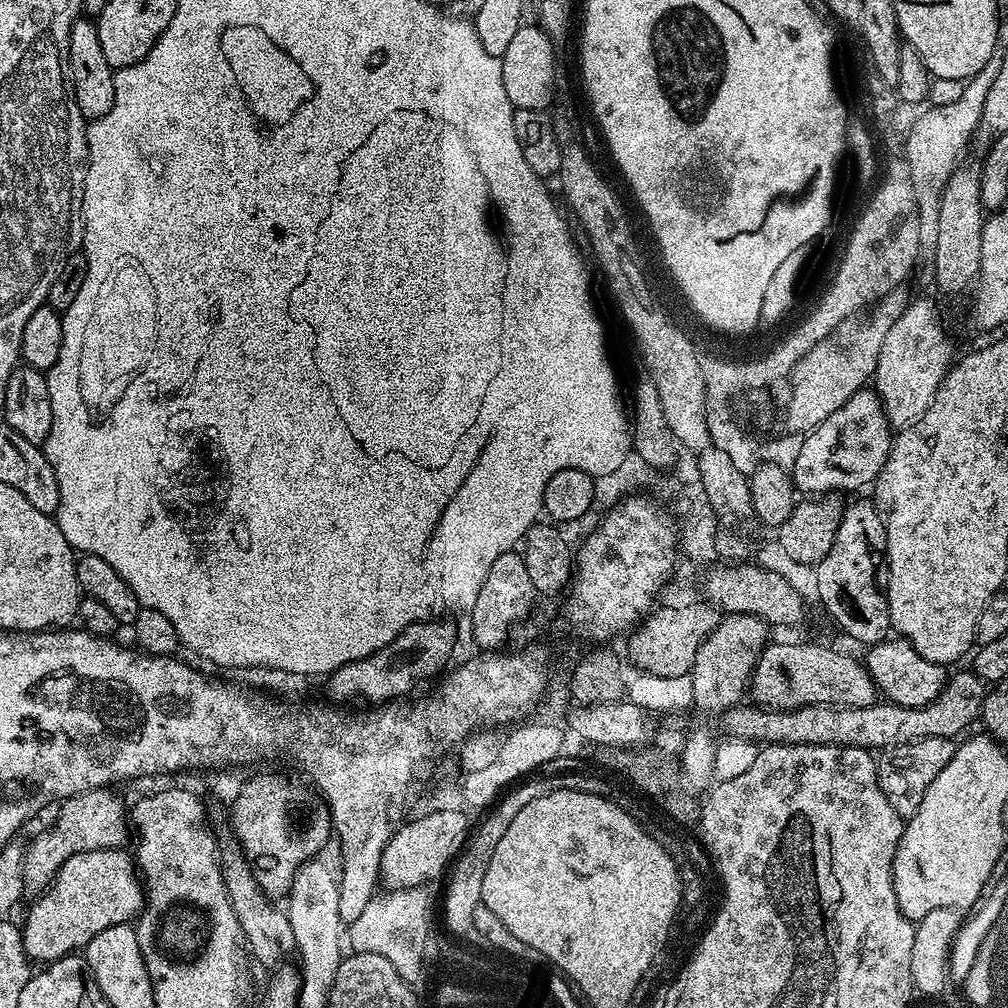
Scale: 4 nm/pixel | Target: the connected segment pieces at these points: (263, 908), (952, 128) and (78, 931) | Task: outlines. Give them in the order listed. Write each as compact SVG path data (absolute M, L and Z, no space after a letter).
M239 851L236 852L228 852L225 856L223 853L220 860L220 873L232 902L232 909L236 911L236 917L242 926L247 947L255 963L257 960L258 963L265 964L268 970L272 970L283 961L280 960L283 956L292 956L297 951L294 930L291 929L287 911L272 912L273 901L260 888L251 863L242 858Z
M995 63L987 64L977 76L965 83L962 98L958 98L958 102L950 102L950 106L937 106L940 112L932 112L932 116L924 116L924 120L920 120L920 123L916 124L916 132L912 132L912 140L906 140L908 148L902 152L902 160L904 164L912 160L911 168L916 168L916 172L909 172L909 174L916 176L916 192L920 192L920 208L924 208L924 244L932 244L932 228L938 228L936 196L942 198L946 186L952 181L954 175L952 167L955 166L956 159L967 146L968 139L980 128L982 106L986 102L986 94L996 77L996 70L997 65Z
M99 848L66 858L66 862L62 862L62 866L56 871L56 877L51 884L33 899L36 901L28 908L28 917L22 923L24 955L32 962L51 962L83 949L92 941L94 934L110 926L135 921L144 907L145 891L133 857L129 853L127 856L120 848Z

